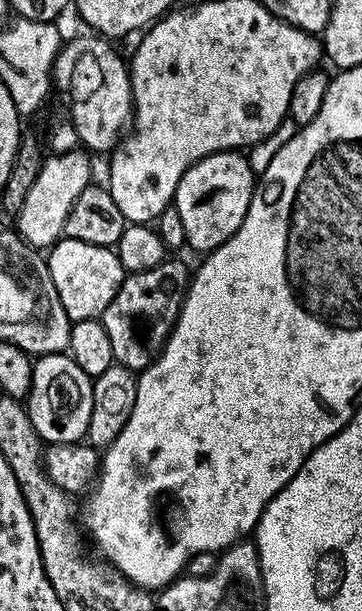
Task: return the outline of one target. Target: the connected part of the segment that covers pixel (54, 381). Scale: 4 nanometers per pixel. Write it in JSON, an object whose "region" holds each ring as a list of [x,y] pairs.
{"region":[[[65,352],[41,354],[33,362],[26,408],[36,433],[45,444],[81,442],[87,436],[93,410],[92,383],[93,378]]]}

